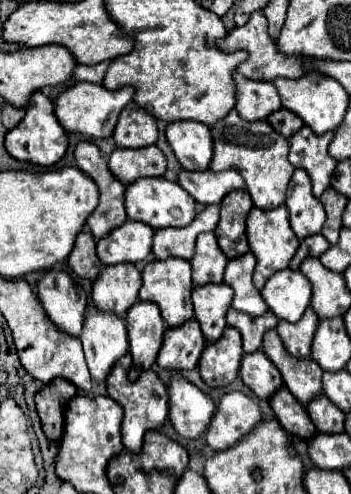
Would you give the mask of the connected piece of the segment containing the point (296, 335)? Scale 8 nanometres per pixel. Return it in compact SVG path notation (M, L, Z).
M307 308L299 322L279 320L277 334L291 356L307 360L311 354L311 342L313 342L313 334L317 330L317 324L319 324L317 314L313 312L313 308Z

